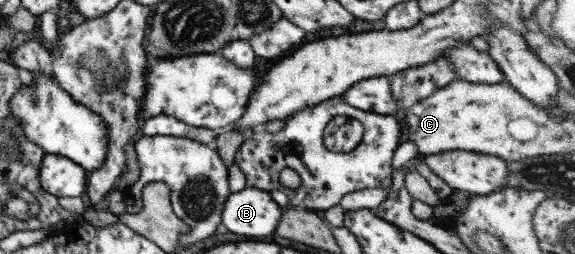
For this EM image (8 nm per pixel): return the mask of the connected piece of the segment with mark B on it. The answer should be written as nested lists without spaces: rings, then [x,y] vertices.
[[[248,186],[226,198],[220,221],[228,234],[268,236],[280,221],[282,208],[276,205],[269,191]]]

